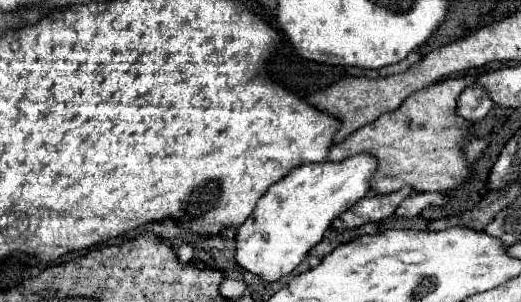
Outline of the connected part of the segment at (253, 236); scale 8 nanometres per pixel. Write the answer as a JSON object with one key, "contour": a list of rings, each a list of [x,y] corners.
{"contour":[[[358,153],[344,161],[322,161],[322,163],[304,163],[296,169],[292,169],[286,177],[282,177],[278,183],[274,183],[266,195],[258,201],[252,217],[248,217],[240,227],[236,235],[236,263],[260,275],[266,281],[278,281],[280,277],[294,271],[294,267],[308,255],[308,251],[318,245],[326,233],[326,229],[332,225],[332,221],[350,209],[354,203],[364,199],[370,193],[370,179],[374,177],[378,169],[378,161],[374,155]]]}

